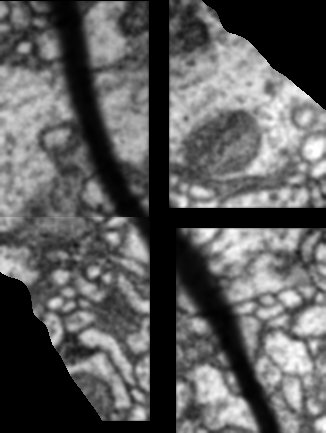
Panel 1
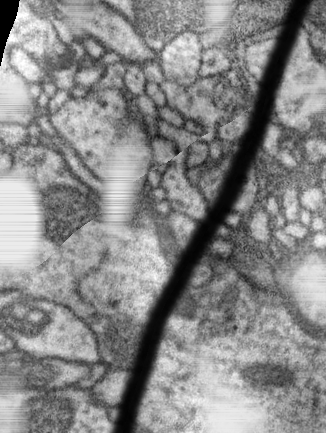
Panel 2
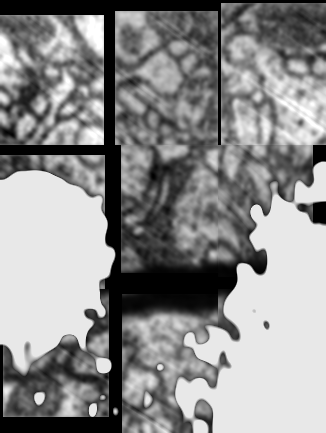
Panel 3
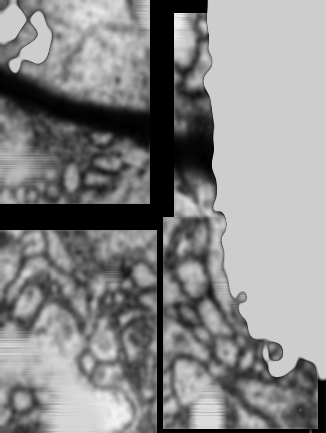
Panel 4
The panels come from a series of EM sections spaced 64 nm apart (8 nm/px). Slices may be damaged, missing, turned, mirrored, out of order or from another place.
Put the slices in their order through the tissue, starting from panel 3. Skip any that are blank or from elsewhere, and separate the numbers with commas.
3, 4, 2, 1

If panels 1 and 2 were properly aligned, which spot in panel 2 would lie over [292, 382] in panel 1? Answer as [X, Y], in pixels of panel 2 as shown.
[206, 38]

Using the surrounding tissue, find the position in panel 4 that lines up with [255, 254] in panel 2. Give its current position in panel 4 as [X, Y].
[70, 144]

